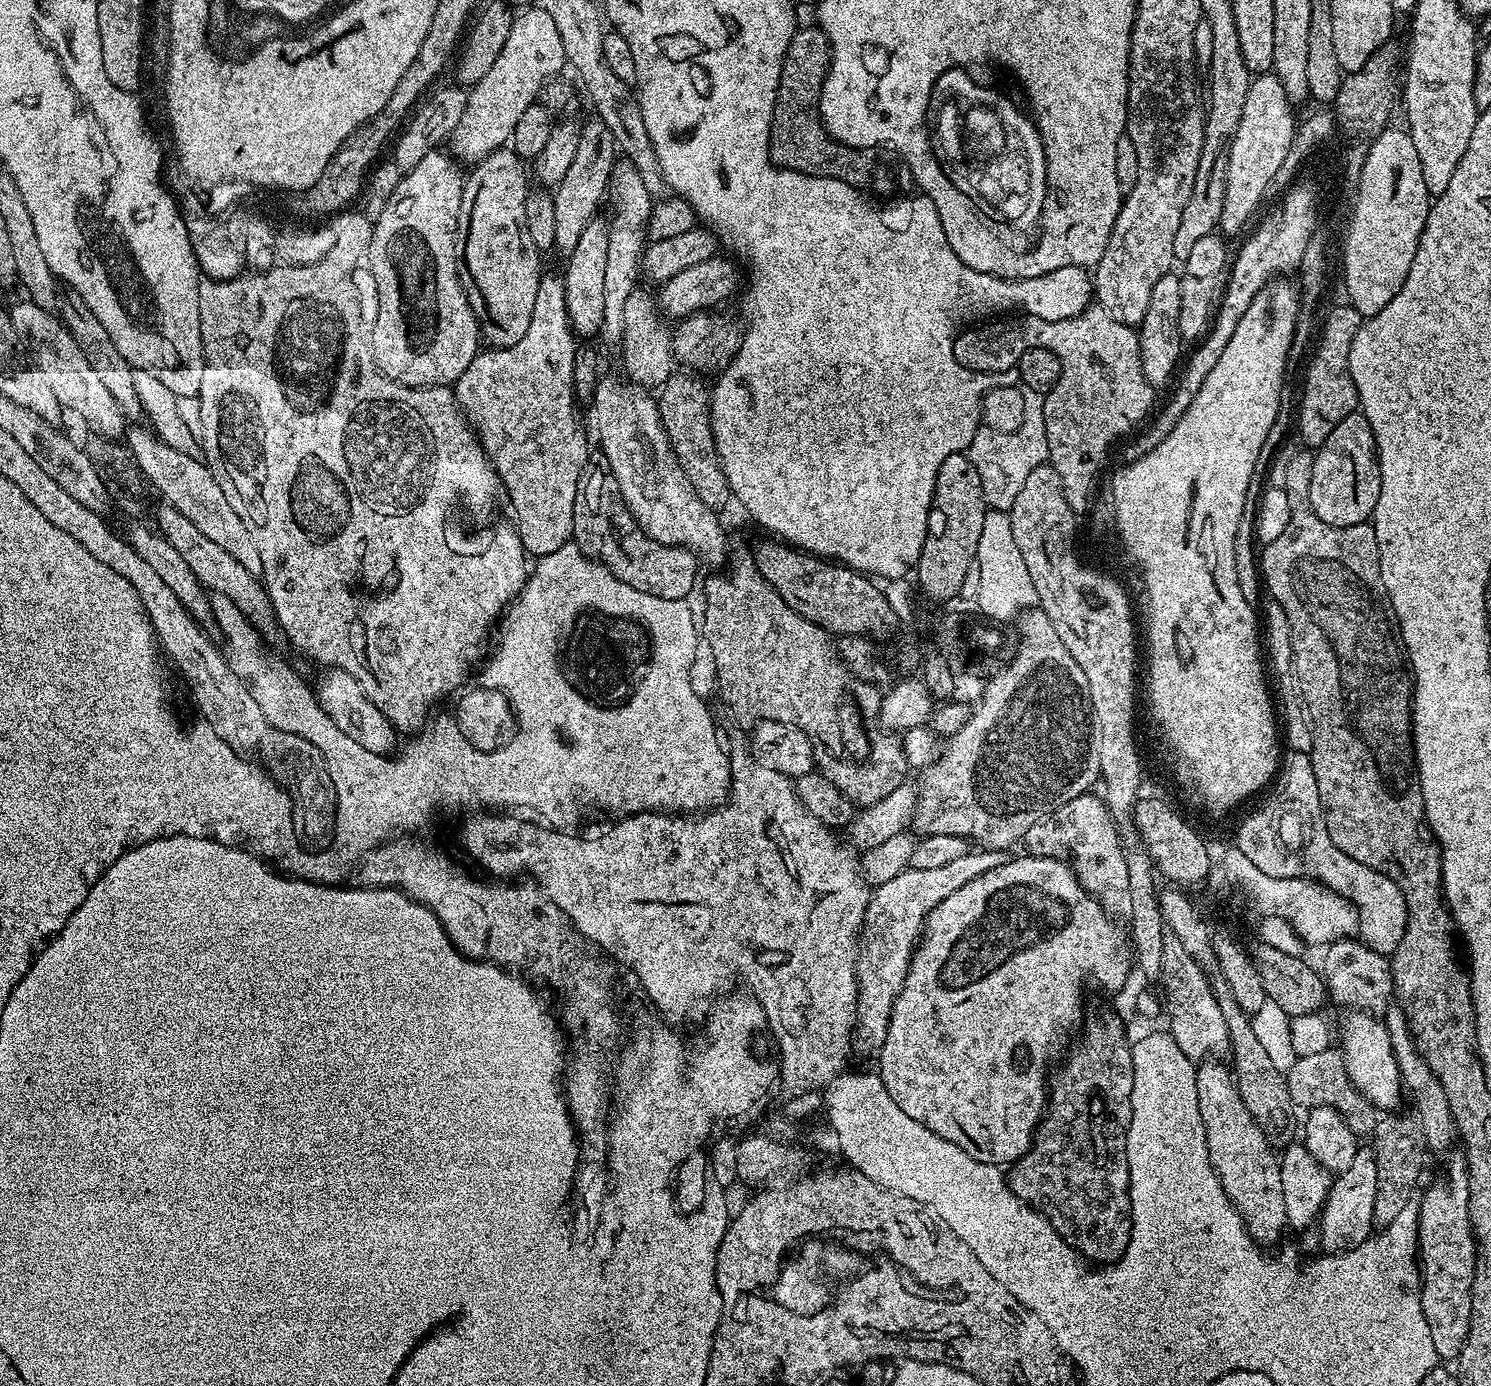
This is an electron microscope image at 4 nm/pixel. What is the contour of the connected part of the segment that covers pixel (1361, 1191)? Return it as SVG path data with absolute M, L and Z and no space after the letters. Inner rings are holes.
M1357 1147L1354 1162L1346 1170L1335 1173L1328 1196L1318 1217L1320 1244L1325 1253L1345 1252L1366 1243L1373 1235L1374 1194L1378 1188L1378 1170L1371 1147Z

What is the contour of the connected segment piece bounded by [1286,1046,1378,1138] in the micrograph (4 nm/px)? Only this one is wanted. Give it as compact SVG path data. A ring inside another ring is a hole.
M1329 1046L1318 1054L1297 1056L1293 1064L1286 1070L1286 1079L1293 1105L1304 1110L1318 1106L1330 1106L1334 1110L1338 1110L1338 1114L1342 1114L1342 1118L1346 1118L1350 1130L1354 1130L1357 1138L1371 1137L1372 1131L1376 1128L1378 1110L1358 1091L1354 1082L1350 1082L1350 1078L1346 1074L1344 1059L1340 1057L1340 1053L1335 1047Z

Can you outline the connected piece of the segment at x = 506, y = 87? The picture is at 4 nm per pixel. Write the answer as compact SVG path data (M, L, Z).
M539 6L526 9L521 16L520 13L513 15L510 34L506 34L506 44L502 46L498 58L494 58L494 66L490 66L486 78L471 85L468 101L462 110L462 118L458 118L458 124L452 130L450 152L461 165L475 166L494 150L505 147L511 141L514 126L518 126L518 118L522 118L522 113L537 103L544 81L555 77L560 67L565 67L562 34L558 34L558 28L554 26L554 21L546 14L546 10Z

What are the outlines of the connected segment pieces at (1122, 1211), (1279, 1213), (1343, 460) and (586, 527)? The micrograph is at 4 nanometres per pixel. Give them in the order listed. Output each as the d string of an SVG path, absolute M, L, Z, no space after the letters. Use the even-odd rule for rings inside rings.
M1096 1012L1087 1020L1088 1017L1082 1024L1084 1033L1080 1041L1073 1046L1064 1065L1051 1073L1044 1115L1040 1118L1032 1144L1028 1152L1007 1169L1006 1179L1012 1193L1041 1212L1053 1230L1080 1256L1093 1256L1096 1259L1093 1261L1108 1262L1123 1252L1130 1233L1126 1150L1132 1117L1134 1066L1132 1047L1124 1036L1124 1024L1114 1013Z
M1208 1063L1195 1065L1198 1114L1204 1123L1208 1157L1224 1193L1239 1210L1253 1240L1261 1246L1272 1246L1268 1244L1274 1243L1286 1231L1288 1223L1285 1199L1282 1198L1281 1157L1266 1134L1262 1134L1258 1122L1254 1122L1250 1110L1246 1110L1246 1102L1238 1094L1229 1073Z
M1357 410L1346 414L1346 418L1330 430L1330 438L1315 449L1308 479L1308 501L1322 522L1330 526L1354 526L1371 521L1379 493L1380 462L1376 443L1370 422L1366 422L1364 413Z
M599 450L593 451L580 476L575 494L572 540L585 557L605 565L616 578L624 576L625 584L633 587L632 576L628 576L628 568L624 568L624 564L628 564L628 560L636 560L636 556L628 556L628 548L624 548L624 536L633 536L637 529L624 502L611 501L616 494L615 486L616 480L611 475L605 456ZM588 484L596 484L596 488L588 488Z

